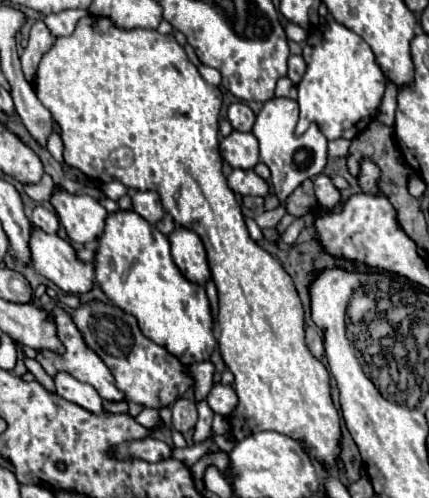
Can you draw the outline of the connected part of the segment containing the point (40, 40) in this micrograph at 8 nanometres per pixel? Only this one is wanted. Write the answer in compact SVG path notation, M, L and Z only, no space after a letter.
M37 21L31 27L31 37L29 43L23 51L23 73L27 81L33 81L37 65L41 61L41 57L55 45L55 35L51 35L51 31L47 29L47 25L43 21Z

